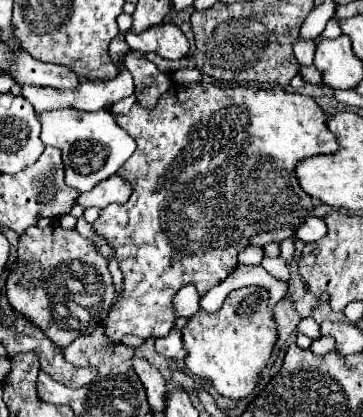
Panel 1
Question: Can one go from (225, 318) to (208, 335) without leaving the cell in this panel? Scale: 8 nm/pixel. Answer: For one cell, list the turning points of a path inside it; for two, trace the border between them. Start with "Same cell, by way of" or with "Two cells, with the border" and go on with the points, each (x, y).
Same cell, by way of (216, 330)

